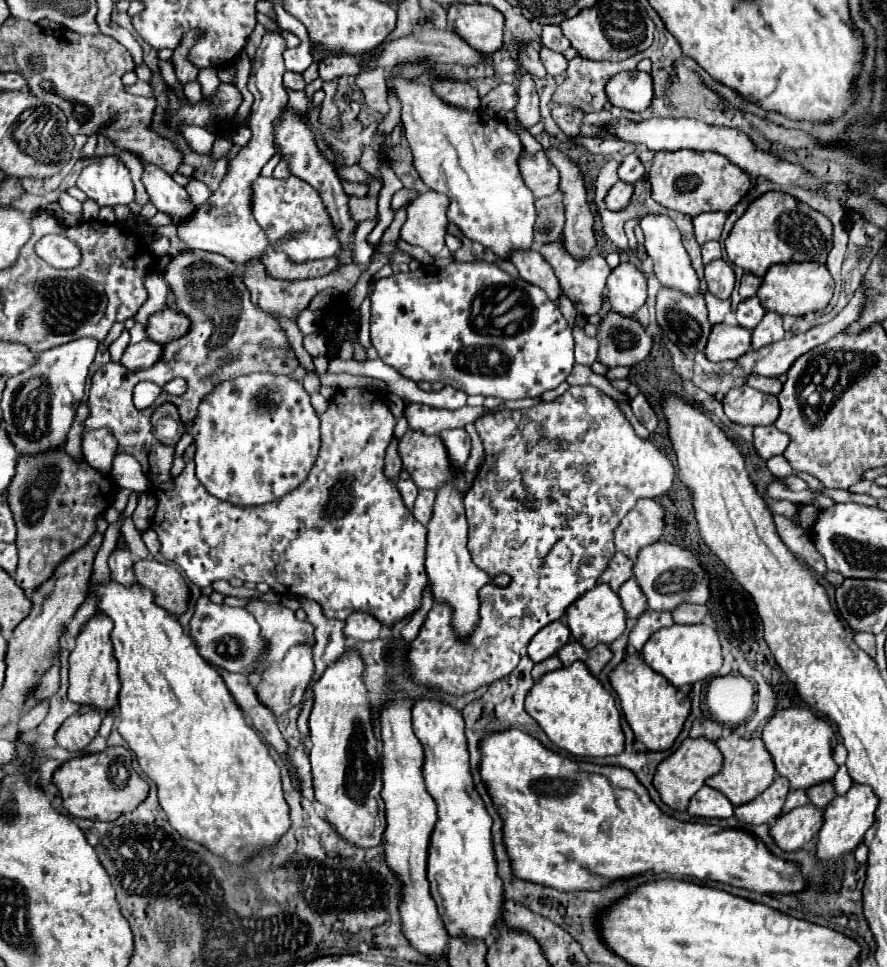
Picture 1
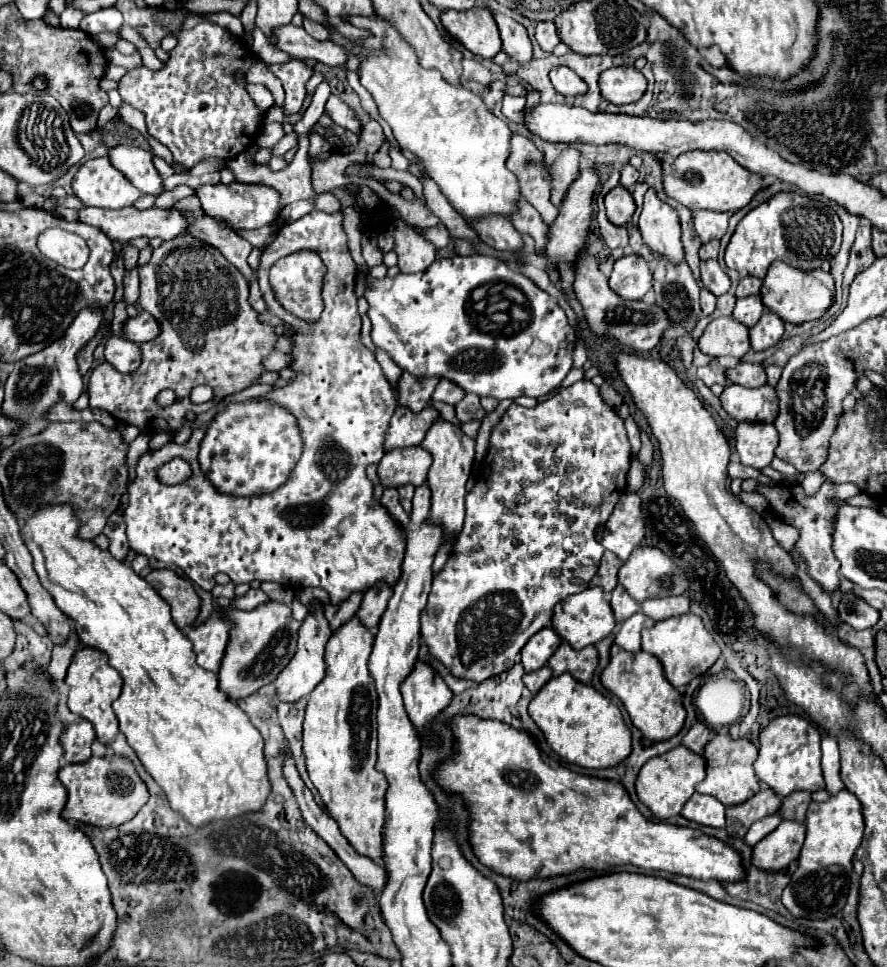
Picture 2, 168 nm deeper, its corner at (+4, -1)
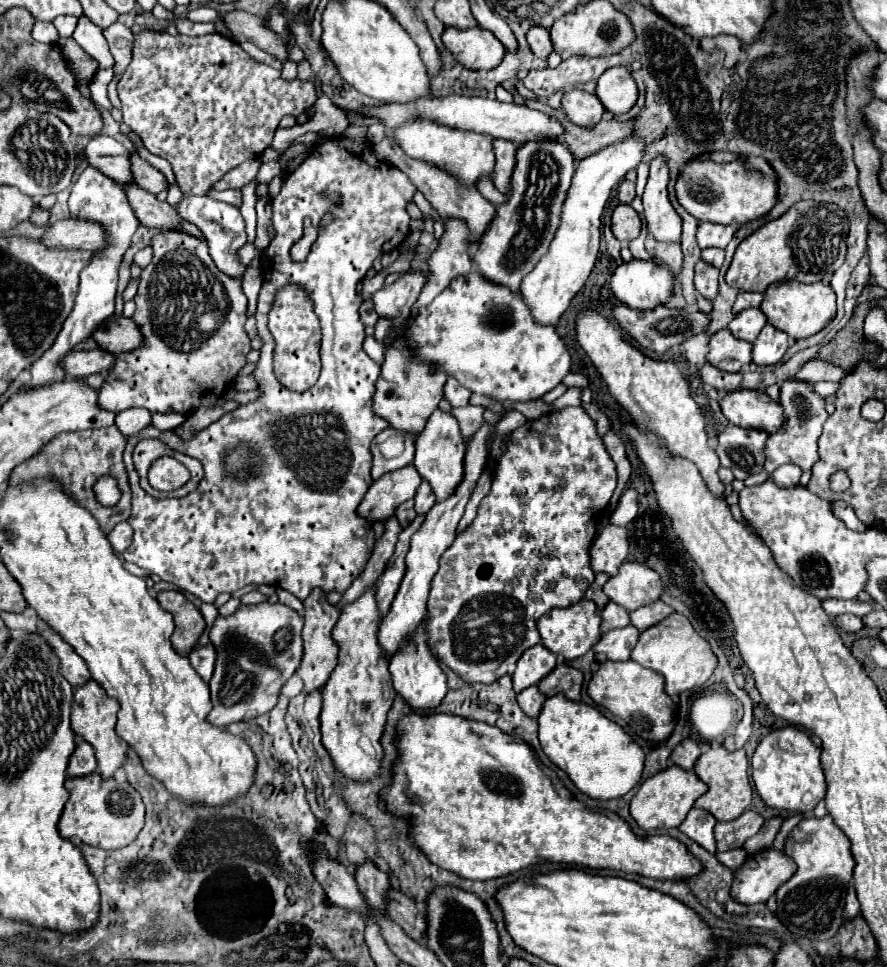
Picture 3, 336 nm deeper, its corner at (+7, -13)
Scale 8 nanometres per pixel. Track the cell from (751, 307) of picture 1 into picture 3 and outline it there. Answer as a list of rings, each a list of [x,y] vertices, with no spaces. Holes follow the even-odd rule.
[[[748,308],[740,314],[736,314],[728,328],[736,338],[746,340],[746,342],[754,342],[764,326],[766,326],[766,316],[762,314],[762,310],[760,308]]]

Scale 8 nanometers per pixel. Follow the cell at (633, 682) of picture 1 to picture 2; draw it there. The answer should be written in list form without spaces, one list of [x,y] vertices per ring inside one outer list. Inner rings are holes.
[[[619,650],[603,668],[601,684],[623,702],[631,716],[631,722],[641,730],[643,738],[651,742],[661,742],[673,738],[681,730],[685,722],[681,692],[667,682],[663,674],[663,664],[649,652],[629,654],[625,650]]]

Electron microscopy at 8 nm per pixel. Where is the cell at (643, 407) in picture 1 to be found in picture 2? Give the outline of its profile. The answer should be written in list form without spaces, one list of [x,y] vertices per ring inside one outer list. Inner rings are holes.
[[[641,434],[641,440],[643,440],[643,446],[641,446],[637,458],[645,468],[649,468],[651,462],[653,462],[653,446],[651,446],[651,440],[649,440],[647,434]]]

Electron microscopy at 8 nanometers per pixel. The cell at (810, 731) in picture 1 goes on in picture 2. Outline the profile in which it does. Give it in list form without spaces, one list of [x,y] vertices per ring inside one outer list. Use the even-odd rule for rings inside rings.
[[[779,716],[769,722],[759,734],[759,756],[755,760],[755,774],[775,794],[787,796],[795,790],[817,792],[825,788],[821,772],[821,734],[813,722],[801,716]]]

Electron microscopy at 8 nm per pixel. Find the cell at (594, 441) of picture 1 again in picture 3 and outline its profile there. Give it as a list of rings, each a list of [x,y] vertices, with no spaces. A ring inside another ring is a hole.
[[[566,406],[558,412],[548,412],[548,414],[540,416],[538,420],[526,422],[524,426],[516,428],[508,436],[506,452],[500,456],[494,478],[492,478],[492,488],[482,498],[474,522],[462,534],[458,534],[454,544],[444,552],[444,556],[440,560],[440,568],[432,580],[432,590],[428,596],[426,638],[428,638],[428,646],[438,656],[438,660],[442,660],[450,670],[454,670],[468,684],[474,684],[474,682],[492,684],[500,676],[510,674],[514,670],[514,664],[518,662],[518,658],[524,654],[524,650],[528,650],[540,642],[540,634],[536,628],[536,622],[540,620],[540,616],[556,606],[572,606],[572,604],[580,602],[584,598],[584,592],[590,588],[590,584],[594,580],[594,572],[590,568],[588,546],[596,534],[598,514],[608,506],[608,500],[612,498],[614,490],[616,490],[616,464],[610,458],[610,454],[602,442],[602,436],[596,430],[596,422],[586,414],[586,410],[582,406],[576,406],[576,408]]]

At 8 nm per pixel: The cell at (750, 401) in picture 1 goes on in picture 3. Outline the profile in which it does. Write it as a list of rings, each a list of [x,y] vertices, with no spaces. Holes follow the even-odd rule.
[[[742,388],[730,392],[720,400],[720,408],[728,422],[740,428],[756,428],[772,434],[784,422],[782,406],[758,390]]]

